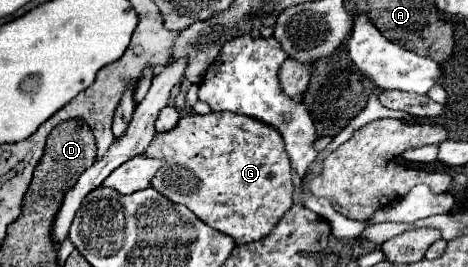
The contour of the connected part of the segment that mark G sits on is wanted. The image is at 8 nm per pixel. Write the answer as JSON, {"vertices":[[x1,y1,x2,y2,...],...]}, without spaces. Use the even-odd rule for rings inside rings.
{"vertices":[[226,112,182,116,172,130,154,136,144,156,164,162,162,170,158,170,150,182,154,190,176,204,184,204,204,224,232,236,236,244,264,238,292,206,292,168,284,148,284,140,278,130,254,118]]}

